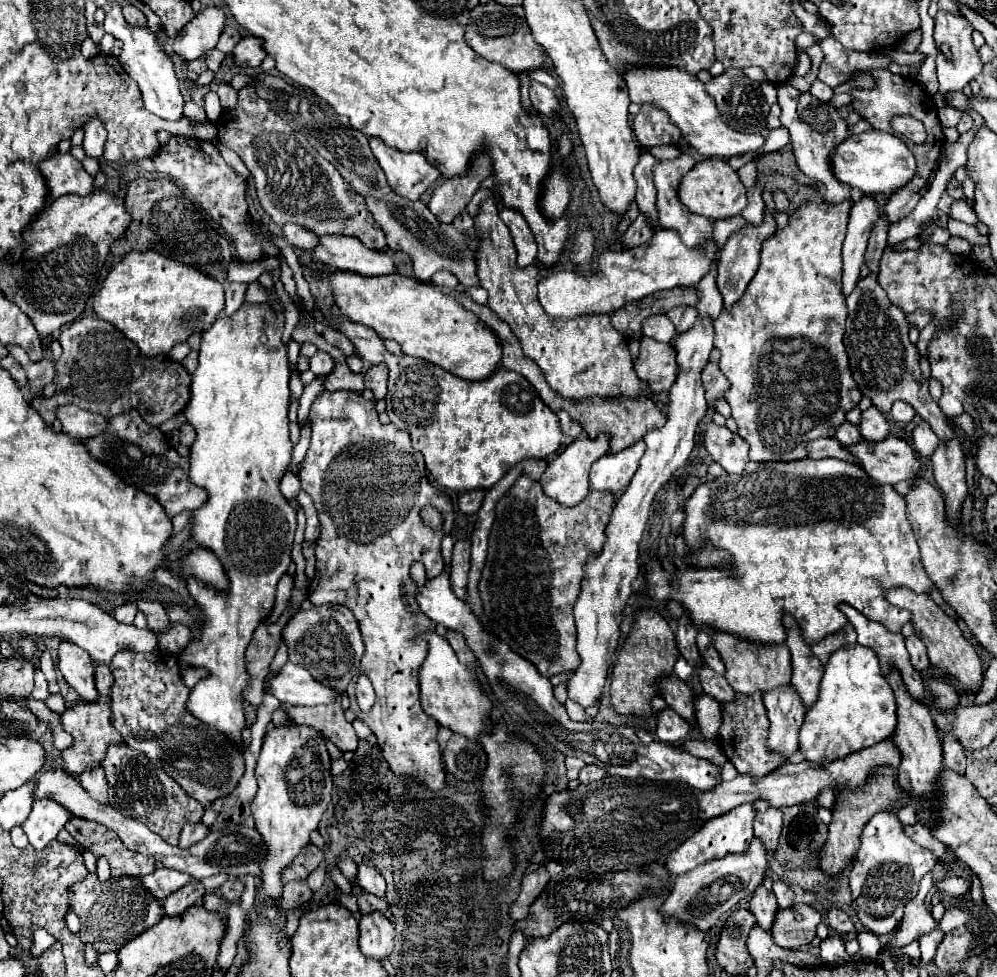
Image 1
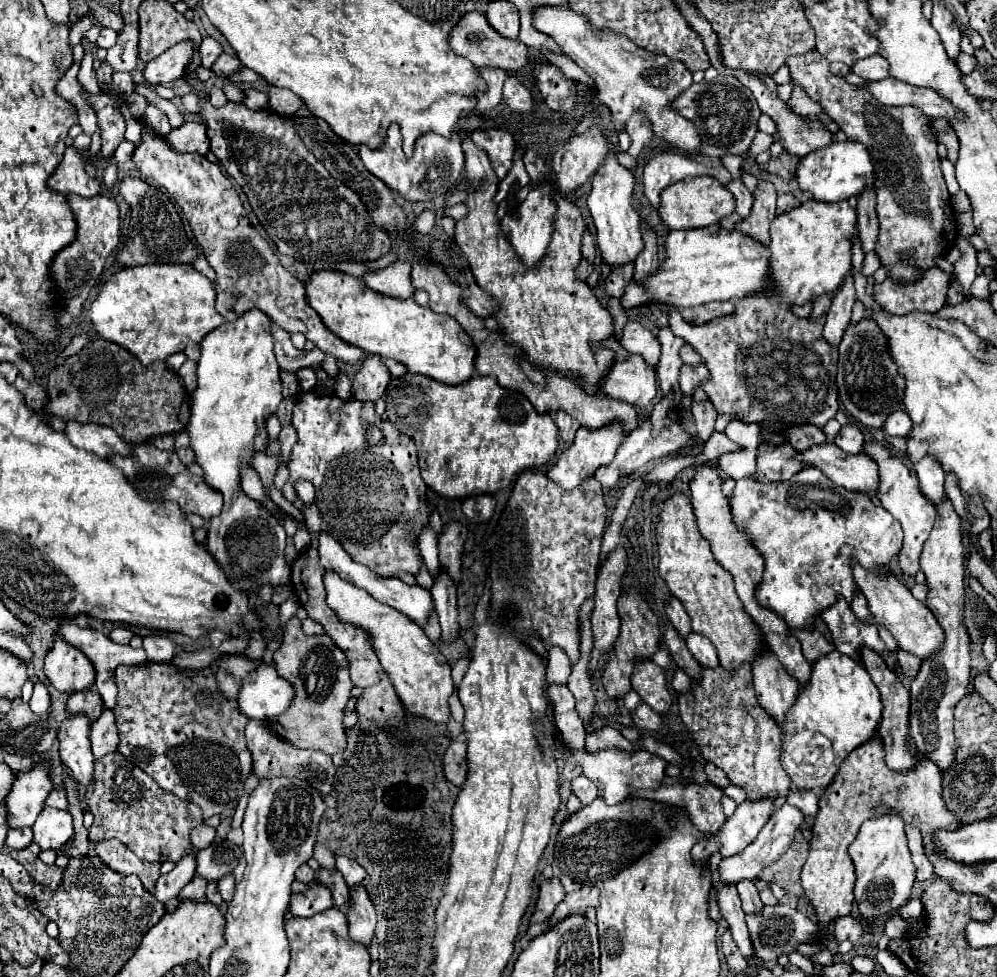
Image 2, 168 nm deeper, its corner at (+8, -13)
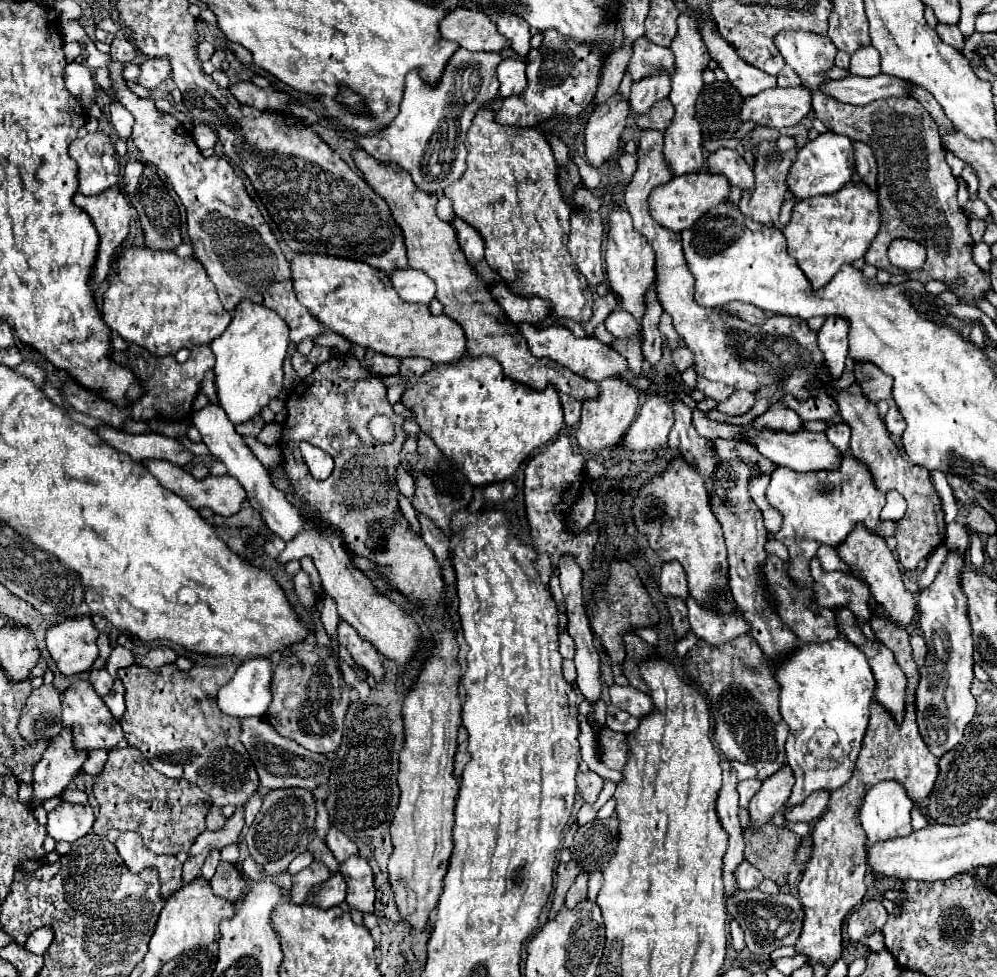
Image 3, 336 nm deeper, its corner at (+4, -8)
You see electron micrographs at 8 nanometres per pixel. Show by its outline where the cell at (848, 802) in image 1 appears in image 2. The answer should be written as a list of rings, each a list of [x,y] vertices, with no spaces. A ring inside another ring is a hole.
[[[875,734],[875,738],[871,738],[871,742],[865,742],[863,746],[855,748],[849,758],[843,762],[843,766],[839,768],[833,784],[823,792],[823,796],[819,798],[819,812],[815,816],[815,824],[813,824],[813,838],[809,842],[809,856],[807,856],[807,862],[801,870],[801,884],[803,884],[803,890],[805,890],[805,896],[809,898],[809,904],[813,906],[815,910],[815,916],[817,916],[817,928],[819,932],[815,934],[813,940],[817,942],[823,942],[825,940],[825,930],[829,928],[831,922],[835,922],[835,918],[839,916],[847,916],[853,908],[853,888],[855,888],[855,868],[853,868],[853,862],[851,862],[851,856],[847,852],[849,844],[855,840],[857,832],[859,832],[859,826],[873,818],[873,816],[879,816],[883,814],[885,810],[887,812],[897,812],[905,822],[913,822],[921,834],[923,834],[923,844],[927,850],[933,848],[933,840],[931,836],[937,832],[937,830],[957,830],[961,826],[959,818],[949,812],[941,800],[941,770],[935,766],[935,762],[931,762],[929,758],[923,758],[917,750],[911,750],[911,754],[917,758],[917,764],[905,772],[895,772],[895,770],[889,770],[887,764],[885,764],[885,750],[883,750],[883,740],[879,734]]]

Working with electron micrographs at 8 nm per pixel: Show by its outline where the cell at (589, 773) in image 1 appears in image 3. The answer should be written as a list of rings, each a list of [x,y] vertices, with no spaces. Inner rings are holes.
[[[593,771],[579,773],[577,775],[577,789],[579,789],[579,795],[585,799],[585,803],[595,803],[597,795],[603,789],[603,779]]]

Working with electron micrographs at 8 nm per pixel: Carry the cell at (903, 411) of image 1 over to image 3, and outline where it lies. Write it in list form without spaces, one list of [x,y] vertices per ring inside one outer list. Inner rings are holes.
[[[895,405],[889,407],[889,411],[885,415],[885,425],[887,425],[887,429],[889,429],[891,435],[895,435],[895,437],[901,437],[903,435],[905,421],[903,421],[903,415],[899,413],[899,409]]]

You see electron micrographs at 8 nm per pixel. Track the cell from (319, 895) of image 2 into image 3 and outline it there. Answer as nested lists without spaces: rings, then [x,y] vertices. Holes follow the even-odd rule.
[[[341,873],[331,875],[327,881],[319,885],[319,891],[311,891],[311,895],[305,899],[305,905],[315,905],[319,909],[329,909],[335,905],[341,905],[347,895],[347,885]]]

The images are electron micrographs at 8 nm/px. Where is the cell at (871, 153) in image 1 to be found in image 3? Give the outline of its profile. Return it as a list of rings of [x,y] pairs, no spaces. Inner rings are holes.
[[[823,133],[817,139],[809,141],[797,153],[797,159],[789,171],[787,183],[789,183],[789,191],[797,199],[809,199],[809,197],[817,197],[817,195],[837,193],[843,185],[847,185],[853,179],[853,173],[855,173],[853,141],[849,137],[843,137],[843,135]]]

